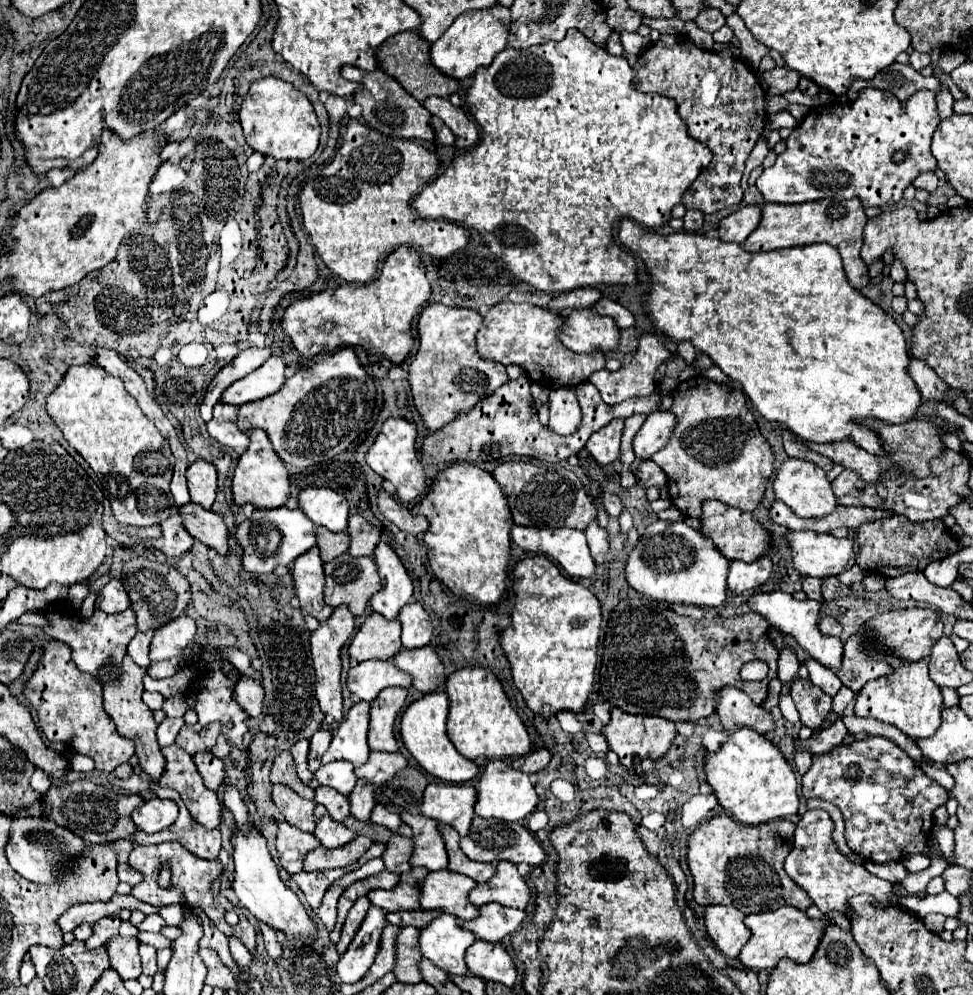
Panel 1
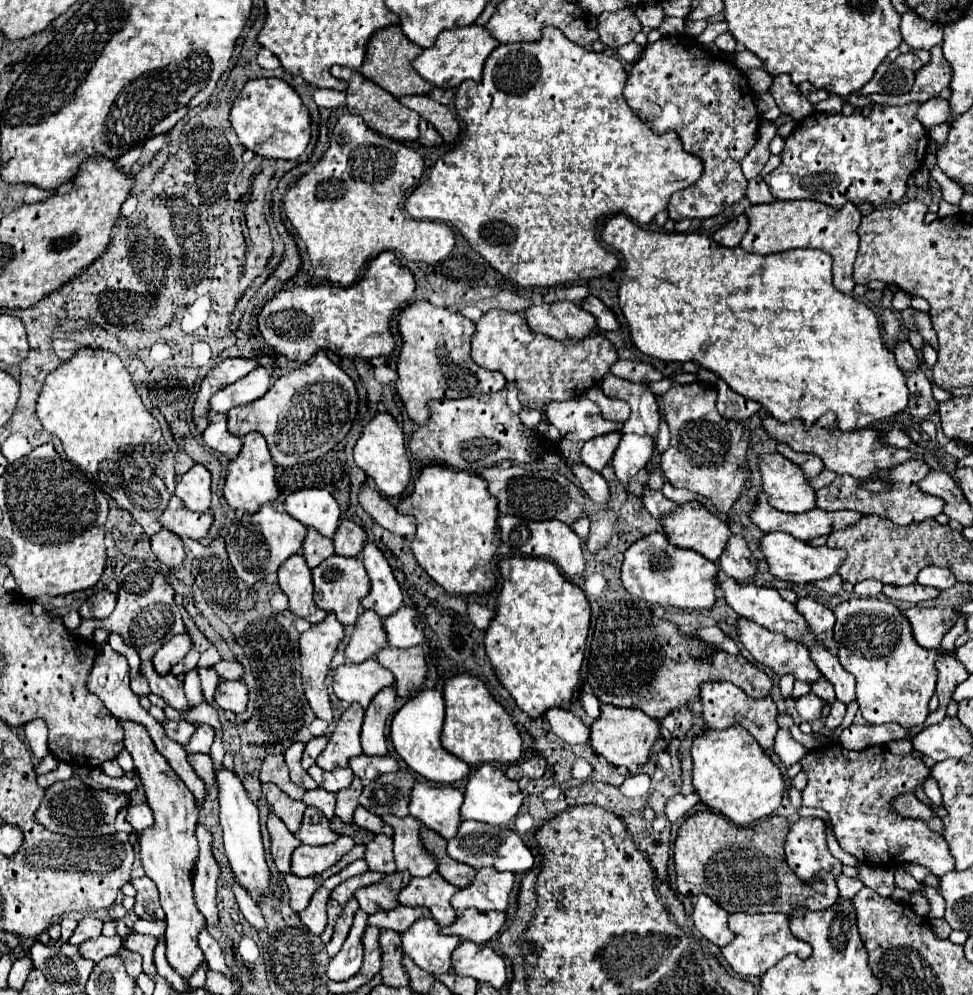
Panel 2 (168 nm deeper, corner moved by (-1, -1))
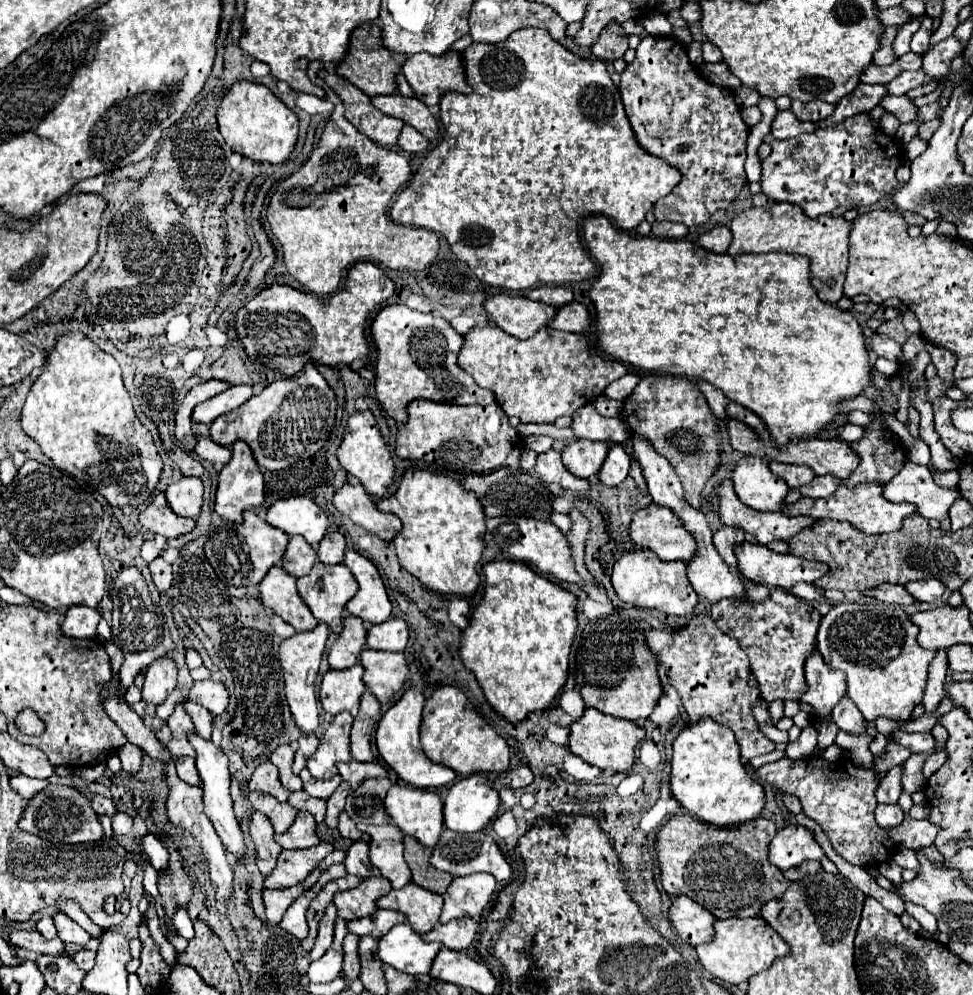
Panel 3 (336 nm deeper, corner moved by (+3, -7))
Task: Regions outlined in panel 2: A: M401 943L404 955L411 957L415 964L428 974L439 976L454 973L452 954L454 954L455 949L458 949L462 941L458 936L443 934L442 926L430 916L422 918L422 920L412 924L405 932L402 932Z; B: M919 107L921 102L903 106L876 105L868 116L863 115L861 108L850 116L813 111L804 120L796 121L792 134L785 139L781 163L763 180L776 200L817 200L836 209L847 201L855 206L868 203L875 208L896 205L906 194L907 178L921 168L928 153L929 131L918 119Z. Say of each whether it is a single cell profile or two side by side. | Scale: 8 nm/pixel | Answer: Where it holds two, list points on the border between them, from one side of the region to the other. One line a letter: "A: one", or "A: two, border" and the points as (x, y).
A: one
B: one

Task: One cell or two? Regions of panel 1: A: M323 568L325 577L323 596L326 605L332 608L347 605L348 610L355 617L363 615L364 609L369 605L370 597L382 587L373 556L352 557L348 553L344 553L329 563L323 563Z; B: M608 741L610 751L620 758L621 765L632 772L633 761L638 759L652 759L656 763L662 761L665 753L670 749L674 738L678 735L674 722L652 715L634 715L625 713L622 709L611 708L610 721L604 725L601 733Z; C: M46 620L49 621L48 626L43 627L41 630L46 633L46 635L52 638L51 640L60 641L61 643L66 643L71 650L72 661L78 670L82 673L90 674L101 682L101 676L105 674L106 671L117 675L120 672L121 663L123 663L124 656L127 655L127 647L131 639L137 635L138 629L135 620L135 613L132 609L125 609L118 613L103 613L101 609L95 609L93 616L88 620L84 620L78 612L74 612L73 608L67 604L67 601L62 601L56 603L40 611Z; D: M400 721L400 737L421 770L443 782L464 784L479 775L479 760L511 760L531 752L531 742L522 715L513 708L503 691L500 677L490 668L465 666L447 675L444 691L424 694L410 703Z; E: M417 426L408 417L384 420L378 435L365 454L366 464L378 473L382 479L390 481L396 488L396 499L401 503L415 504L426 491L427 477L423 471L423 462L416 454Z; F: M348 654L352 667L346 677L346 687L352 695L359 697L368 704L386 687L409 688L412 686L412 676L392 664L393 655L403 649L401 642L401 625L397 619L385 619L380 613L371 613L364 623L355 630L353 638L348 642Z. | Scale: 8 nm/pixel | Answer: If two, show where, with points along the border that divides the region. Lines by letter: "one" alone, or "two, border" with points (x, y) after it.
A: one
B: one
C: one
D: two, border (444, 690), (448, 699), (448, 711), (445, 721), (447, 738), (462, 755), (476, 761)
E: one
F: two, border (390, 660), (373, 658), (352, 663)

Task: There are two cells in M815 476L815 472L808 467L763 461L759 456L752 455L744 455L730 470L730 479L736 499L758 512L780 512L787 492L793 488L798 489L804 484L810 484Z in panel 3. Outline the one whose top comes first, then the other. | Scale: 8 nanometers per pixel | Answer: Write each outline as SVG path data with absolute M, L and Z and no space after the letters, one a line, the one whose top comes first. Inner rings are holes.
M744 455L730 470L736 499L758 512L780 512L790 491L787 483L769 469L768 461Z
M768 461L768 465L771 472L783 479L790 489L798 489L799 486L810 484L816 476L815 472L804 466L796 467L793 464L782 464L774 461Z

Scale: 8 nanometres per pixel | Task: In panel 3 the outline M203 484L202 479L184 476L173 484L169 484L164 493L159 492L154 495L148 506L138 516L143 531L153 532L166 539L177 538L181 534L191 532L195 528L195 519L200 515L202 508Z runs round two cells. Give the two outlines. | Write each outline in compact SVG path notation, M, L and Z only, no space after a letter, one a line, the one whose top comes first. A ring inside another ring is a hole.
M184 476L167 486L165 498L176 516L197 519L204 498L203 484L202 479Z
M159 492L138 516L143 531L153 532L166 539L188 534L195 528L195 519L176 516L169 507L165 494Z

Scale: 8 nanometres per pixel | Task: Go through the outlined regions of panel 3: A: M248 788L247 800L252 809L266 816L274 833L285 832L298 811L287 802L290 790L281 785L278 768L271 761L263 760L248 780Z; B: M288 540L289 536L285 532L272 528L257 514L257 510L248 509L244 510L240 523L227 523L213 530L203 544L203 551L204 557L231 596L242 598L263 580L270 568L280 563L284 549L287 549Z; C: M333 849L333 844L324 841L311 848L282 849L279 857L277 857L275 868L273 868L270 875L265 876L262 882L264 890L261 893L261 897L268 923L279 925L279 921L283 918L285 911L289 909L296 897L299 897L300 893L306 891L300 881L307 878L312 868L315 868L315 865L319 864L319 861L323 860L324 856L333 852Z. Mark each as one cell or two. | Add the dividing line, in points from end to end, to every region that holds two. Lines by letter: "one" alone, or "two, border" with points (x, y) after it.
A: two, border (250, 791), (263, 791), (280, 801), (286, 801)
B: one
C: two, border (300, 883), (291, 884), (287, 887), (264, 889)

